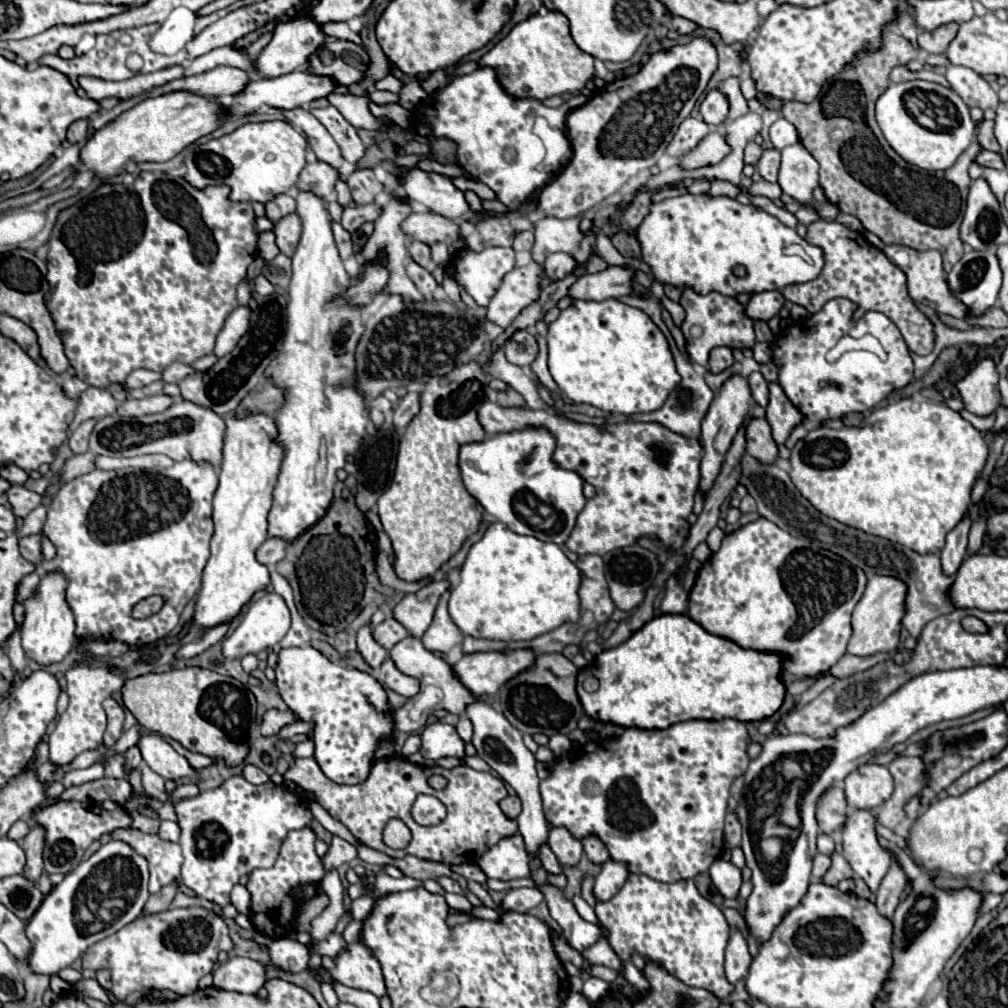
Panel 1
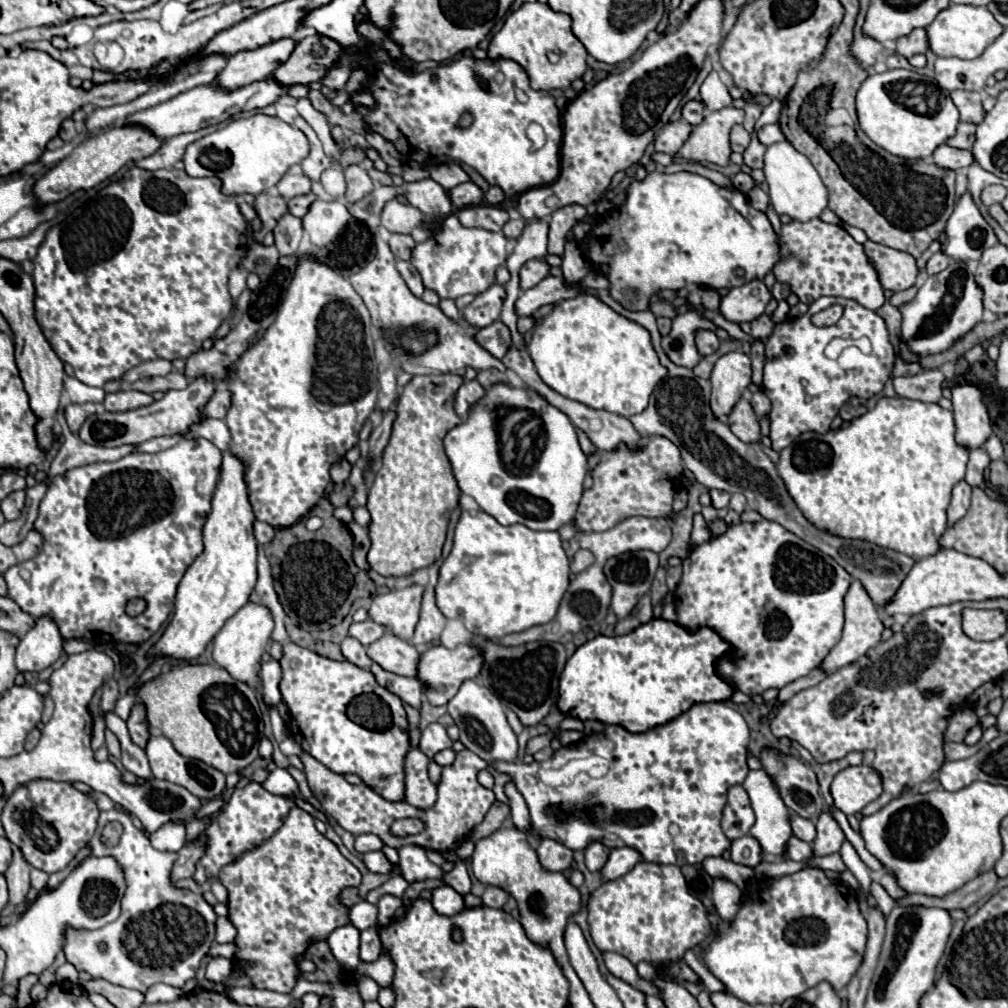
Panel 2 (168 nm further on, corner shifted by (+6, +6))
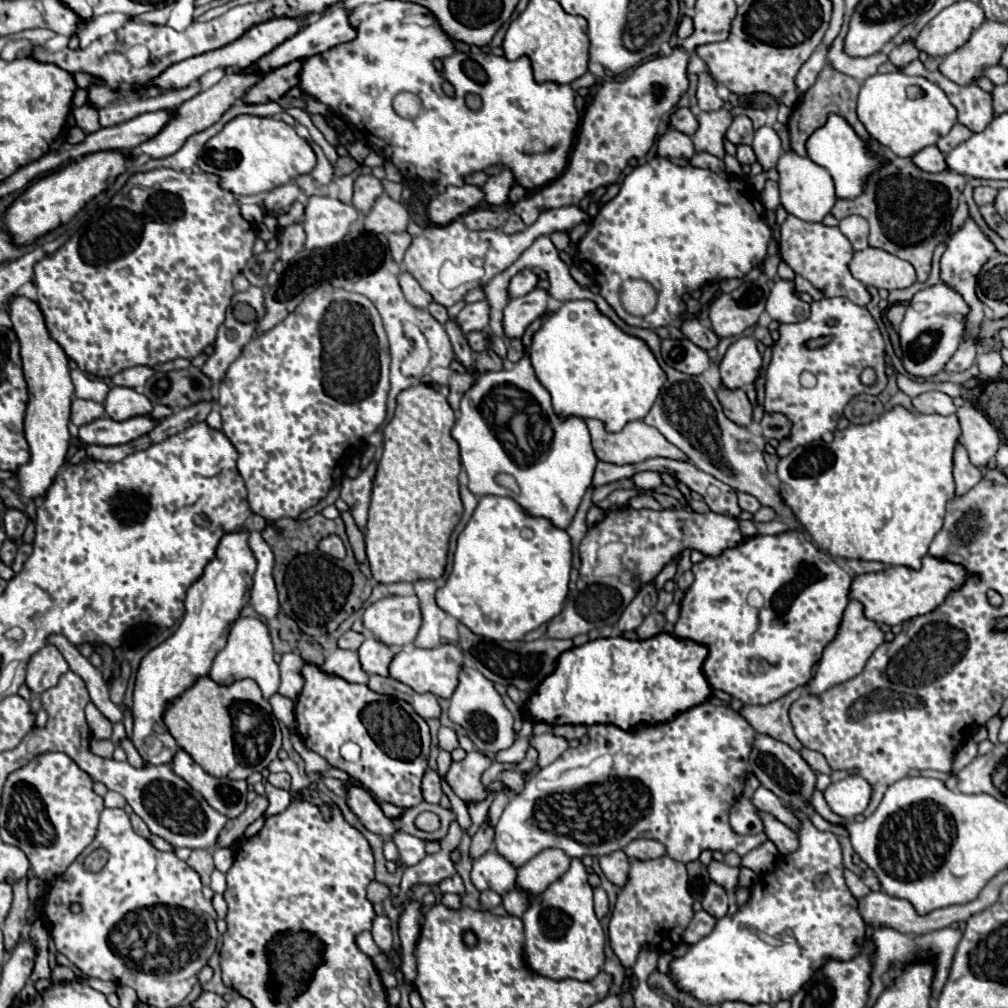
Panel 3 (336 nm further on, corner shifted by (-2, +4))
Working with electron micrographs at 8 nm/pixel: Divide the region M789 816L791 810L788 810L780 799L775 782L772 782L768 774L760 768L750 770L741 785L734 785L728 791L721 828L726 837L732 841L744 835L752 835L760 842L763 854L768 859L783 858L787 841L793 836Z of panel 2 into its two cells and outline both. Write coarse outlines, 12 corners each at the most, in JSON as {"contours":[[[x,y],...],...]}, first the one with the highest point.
{"contours":[[[760,768],[741,786],[756,816],[749,834],[766,858],[793,836],[775,782]],[[741,785],[728,791],[721,828],[734,841],[749,835],[756,816]]]}

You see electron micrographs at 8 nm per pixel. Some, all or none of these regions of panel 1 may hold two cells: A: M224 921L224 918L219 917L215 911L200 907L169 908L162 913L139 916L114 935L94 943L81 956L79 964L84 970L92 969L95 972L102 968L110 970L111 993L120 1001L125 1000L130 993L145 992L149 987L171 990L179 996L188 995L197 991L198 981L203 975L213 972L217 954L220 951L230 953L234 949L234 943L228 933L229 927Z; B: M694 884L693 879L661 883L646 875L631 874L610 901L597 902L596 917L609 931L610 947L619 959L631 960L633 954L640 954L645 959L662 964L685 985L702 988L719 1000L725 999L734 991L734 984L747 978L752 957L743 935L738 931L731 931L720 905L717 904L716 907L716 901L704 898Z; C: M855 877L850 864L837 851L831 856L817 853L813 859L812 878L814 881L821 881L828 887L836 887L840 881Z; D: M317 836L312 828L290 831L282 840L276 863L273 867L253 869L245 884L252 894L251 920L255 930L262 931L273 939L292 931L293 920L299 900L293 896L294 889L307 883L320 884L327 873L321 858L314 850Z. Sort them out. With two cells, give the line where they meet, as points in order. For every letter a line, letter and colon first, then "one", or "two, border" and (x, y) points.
A: one
B: two, border (732, 931), (724, 951), (724, 974), (733, 984)
C: two, border (831, 856), (831, 864), (821, 877), (821, 880)
D: one

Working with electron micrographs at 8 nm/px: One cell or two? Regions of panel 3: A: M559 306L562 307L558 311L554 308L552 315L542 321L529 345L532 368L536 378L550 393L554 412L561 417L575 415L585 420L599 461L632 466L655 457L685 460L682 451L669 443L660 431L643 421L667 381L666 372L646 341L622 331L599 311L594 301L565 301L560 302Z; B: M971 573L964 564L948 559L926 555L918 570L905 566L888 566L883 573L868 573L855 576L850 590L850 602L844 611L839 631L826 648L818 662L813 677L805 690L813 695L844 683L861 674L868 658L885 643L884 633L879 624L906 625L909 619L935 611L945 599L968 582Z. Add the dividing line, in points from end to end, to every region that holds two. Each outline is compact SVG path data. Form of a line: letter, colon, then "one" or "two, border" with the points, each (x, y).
A: two, border (585, 420), (589, 417), (598, 418), (608, 431), (618, 431), (631, 420), (642, 420)
B: two, border (851, 598), (855, 598), (863, 607), (863, 613), (878, 624)

